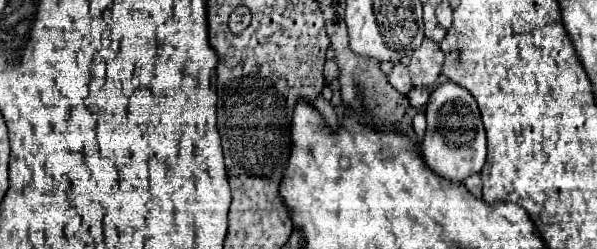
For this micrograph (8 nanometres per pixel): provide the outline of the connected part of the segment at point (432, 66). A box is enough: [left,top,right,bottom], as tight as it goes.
[410,39,444,87]

